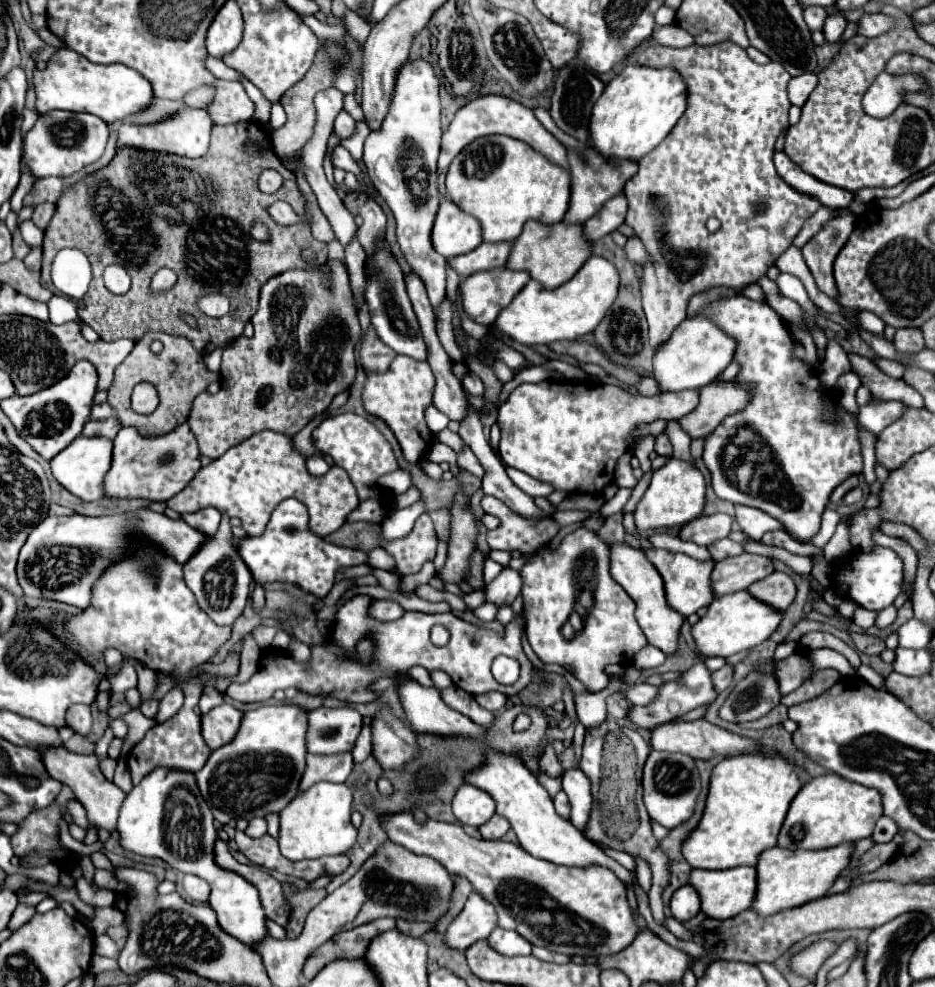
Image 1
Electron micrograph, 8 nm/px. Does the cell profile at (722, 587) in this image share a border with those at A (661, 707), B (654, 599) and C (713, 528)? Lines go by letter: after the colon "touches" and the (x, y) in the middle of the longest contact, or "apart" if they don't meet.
A: apart
B: apart
C: apart

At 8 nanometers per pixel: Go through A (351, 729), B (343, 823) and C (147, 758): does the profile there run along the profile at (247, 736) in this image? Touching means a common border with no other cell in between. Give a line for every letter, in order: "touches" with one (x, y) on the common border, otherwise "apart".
A: touches (305, 734)
B: touches (289, 802)
C: touches (205, 762)

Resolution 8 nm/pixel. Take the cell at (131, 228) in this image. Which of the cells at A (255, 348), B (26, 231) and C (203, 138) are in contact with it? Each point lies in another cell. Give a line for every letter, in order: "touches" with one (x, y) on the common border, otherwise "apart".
A: touches (266, 282)
B: touches (43, 239)
C: touches (172, 152)

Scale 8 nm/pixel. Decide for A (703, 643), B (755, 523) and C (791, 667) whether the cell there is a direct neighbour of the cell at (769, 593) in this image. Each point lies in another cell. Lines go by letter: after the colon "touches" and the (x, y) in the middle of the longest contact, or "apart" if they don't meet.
A: touches (764, 601)
B: apart
C: apart

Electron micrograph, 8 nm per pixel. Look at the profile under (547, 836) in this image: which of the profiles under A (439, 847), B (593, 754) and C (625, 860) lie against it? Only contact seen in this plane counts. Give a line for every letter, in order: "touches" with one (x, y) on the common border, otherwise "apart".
A: touches (570, 866)
B: touches (588, 840)
C: touches (614, 859)

